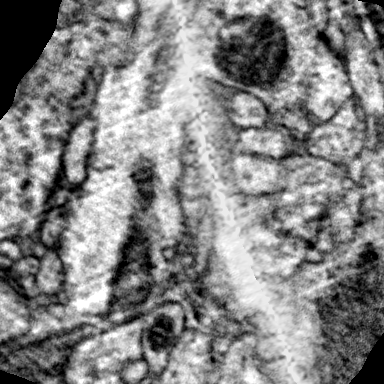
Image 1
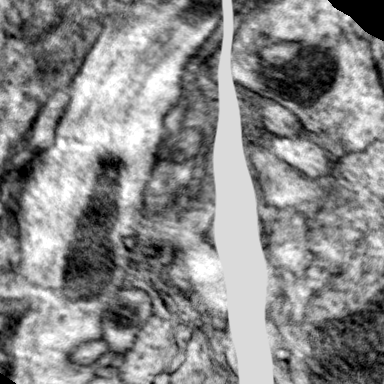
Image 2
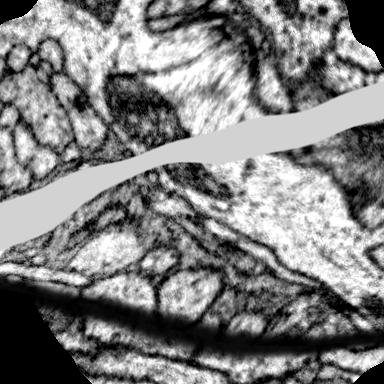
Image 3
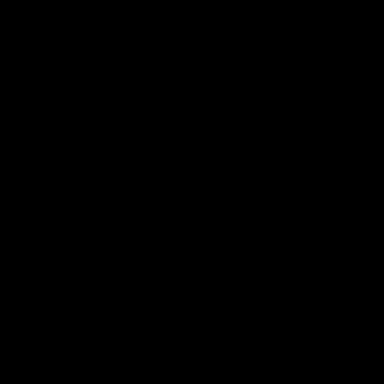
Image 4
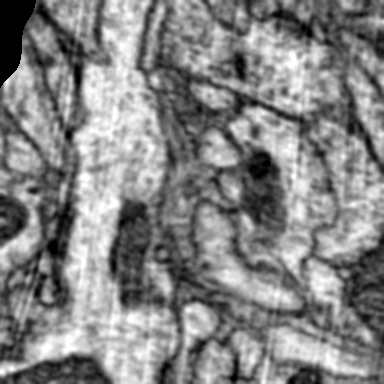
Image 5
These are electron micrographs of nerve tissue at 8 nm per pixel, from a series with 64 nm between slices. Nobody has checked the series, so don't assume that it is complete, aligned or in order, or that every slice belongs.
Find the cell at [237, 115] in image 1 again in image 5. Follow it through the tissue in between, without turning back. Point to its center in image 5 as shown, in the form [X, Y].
[211, 96]

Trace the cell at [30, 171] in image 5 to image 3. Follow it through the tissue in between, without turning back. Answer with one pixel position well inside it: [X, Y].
[338, 76]

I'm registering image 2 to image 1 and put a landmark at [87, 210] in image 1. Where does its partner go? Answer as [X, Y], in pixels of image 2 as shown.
[50, 178]

